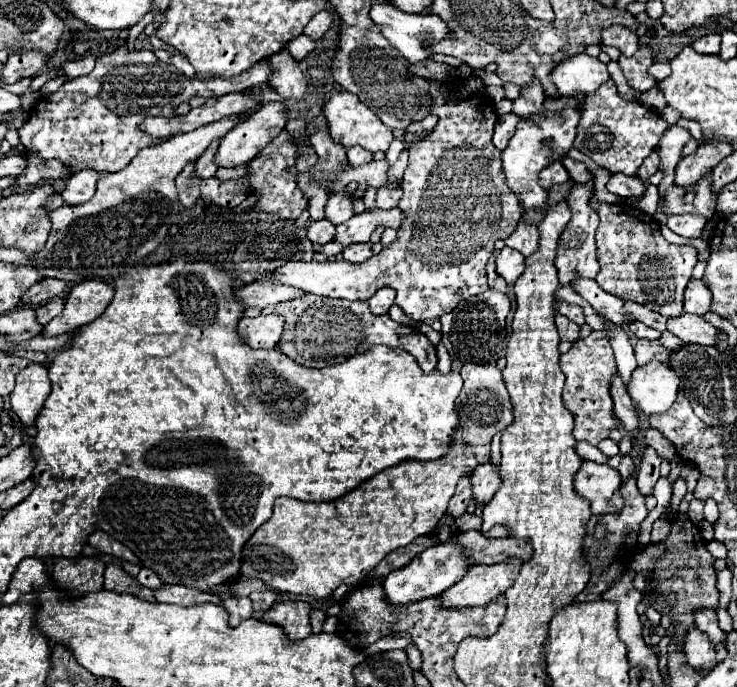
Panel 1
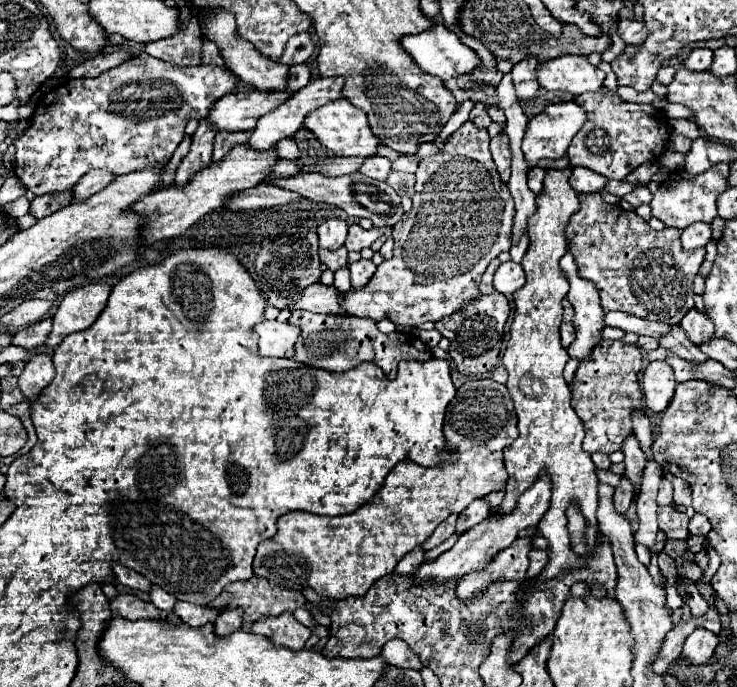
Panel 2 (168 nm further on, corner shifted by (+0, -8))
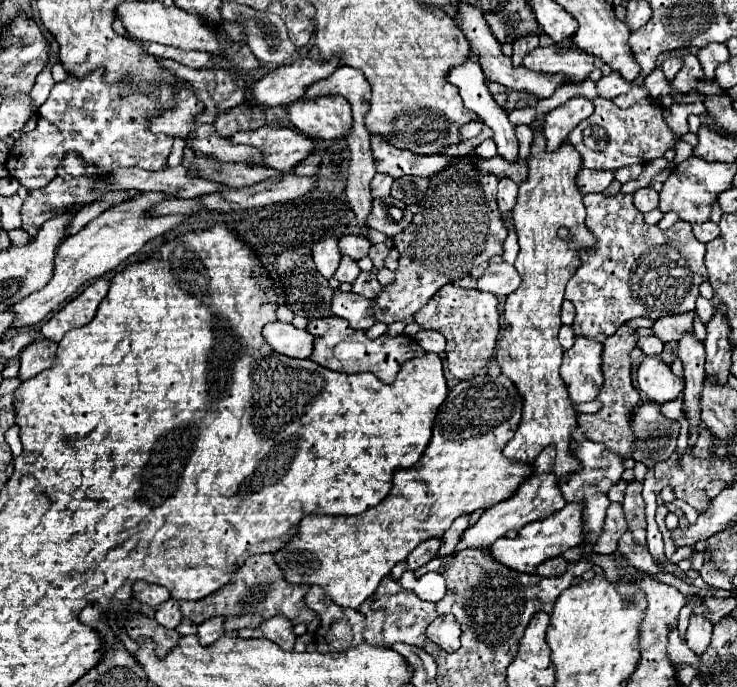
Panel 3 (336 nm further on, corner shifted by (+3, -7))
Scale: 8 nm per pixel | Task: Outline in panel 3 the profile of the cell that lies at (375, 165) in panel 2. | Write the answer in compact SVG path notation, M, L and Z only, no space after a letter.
M374 174L372 182L370 182L370 188L372 188L372 196L374 198L384 198L390 194L390 186L392 186L394 178L390 178L390 174Z

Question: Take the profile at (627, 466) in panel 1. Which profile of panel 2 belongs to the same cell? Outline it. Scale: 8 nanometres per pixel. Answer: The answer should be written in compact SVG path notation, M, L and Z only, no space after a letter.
M623 477L621 483L619 483L619 487L617 487L617 491L615 491L615 495L613 495L615 511L621 513L621 515L625 515L627 509L629 509L629 505L631 505L631 501L633 501L633 485L629 483L627 477Z

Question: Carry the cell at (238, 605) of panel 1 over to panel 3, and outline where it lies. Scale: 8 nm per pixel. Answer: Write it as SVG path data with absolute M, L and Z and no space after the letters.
M210 618L198 626L198 638L202 646L210 646L220 636L224 636L224 622L222 618Z

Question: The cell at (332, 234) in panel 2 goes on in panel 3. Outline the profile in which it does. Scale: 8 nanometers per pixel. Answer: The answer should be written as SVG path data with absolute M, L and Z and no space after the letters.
M330 236L330 238L324 238L320 242L316 242L312 246L312 258L314 258L314 264L318 268L318 272L324 276L324 278L332 278L336 268L338 268L338 262L340 262L340 250L338 250L338 238L336 236Z

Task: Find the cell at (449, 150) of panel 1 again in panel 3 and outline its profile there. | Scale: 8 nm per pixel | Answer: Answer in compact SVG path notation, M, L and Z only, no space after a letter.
M456 156L446 170L440 170L438 174L430 176L428 190L424 194L424 204L420 204L420 210L414 214L410 226L406 230L398 232L394 236L394 248L400 252L398 268L394 270L396 278L394 282L382 286L382 294L378 298L372 298L372 314L378 322L414 322L414 314L426 306L426 302L446 284L458 282L464 274L468 274L470 268L476 264L488 262L492 256L502 254L502 244L506 240L506 226L502 222L502 216L498 214L498 202L496 202L496 186L498 178L494 174L482 174L476 166L476 156Z

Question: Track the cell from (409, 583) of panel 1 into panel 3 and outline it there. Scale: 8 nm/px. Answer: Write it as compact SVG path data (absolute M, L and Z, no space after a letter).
M554 448L542 450L542 454L534 460L532 474L518 486L518 490L514 492L514 496L510 496L508 500L502 500L502 502L494 504L488 510L484 510L484 514L480 516L480 520L462 534L462 538L460 538L454 554L462 552L466 548L488 548L498 538L506 536L506 532L510 532L510 530L522 530L528 522L542 520L548 514L560 510L566 502L562 498L562 492L558 490L558 480L554 478L554 454L556 454Z

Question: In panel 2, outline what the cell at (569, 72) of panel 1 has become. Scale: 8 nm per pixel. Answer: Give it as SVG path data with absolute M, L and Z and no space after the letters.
M563 55L539 63L537 81L549 91L569 91L575 97L587 91L597 91L603 85L605 73L593 67L587 57Z

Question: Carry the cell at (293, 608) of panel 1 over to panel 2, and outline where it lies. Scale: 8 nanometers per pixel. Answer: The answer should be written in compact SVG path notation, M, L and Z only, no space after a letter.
M293 613L259 619L257 623L253 623L251 631L257 635L263 635L263 637L271 639L275 645L283 645L287 649L303 649L305 641L311 635L311 631L305 625L301 625L293 617Z

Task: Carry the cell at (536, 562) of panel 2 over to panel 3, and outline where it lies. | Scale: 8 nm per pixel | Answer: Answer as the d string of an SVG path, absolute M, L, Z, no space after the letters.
M562 556L558 558L548 558L546 562L538 564L536 574L538 576L554 576L554 574L562 574L566 570L566 560Z

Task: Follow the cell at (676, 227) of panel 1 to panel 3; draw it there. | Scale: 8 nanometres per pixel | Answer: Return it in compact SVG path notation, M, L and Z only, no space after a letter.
M704 222L704 224L692 224L692 232L694 236L700 240L700 242L710 242L714 240L718 234L720 234L720 228L714 224L714 222Z

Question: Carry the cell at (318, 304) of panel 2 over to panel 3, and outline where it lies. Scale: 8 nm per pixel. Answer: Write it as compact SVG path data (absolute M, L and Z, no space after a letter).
M334 290L334 298L330 302L332 316L340 316L350 322L354 330L368 330L374 324L372 312L370 312L370 300L362 298L354 292L342 292Z

